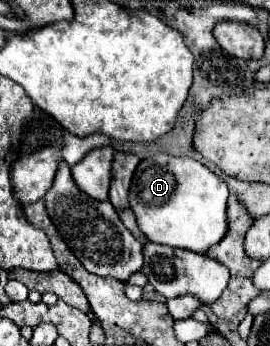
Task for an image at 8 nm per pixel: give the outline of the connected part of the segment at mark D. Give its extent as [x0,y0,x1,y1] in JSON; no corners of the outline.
[129,153,227,253]

